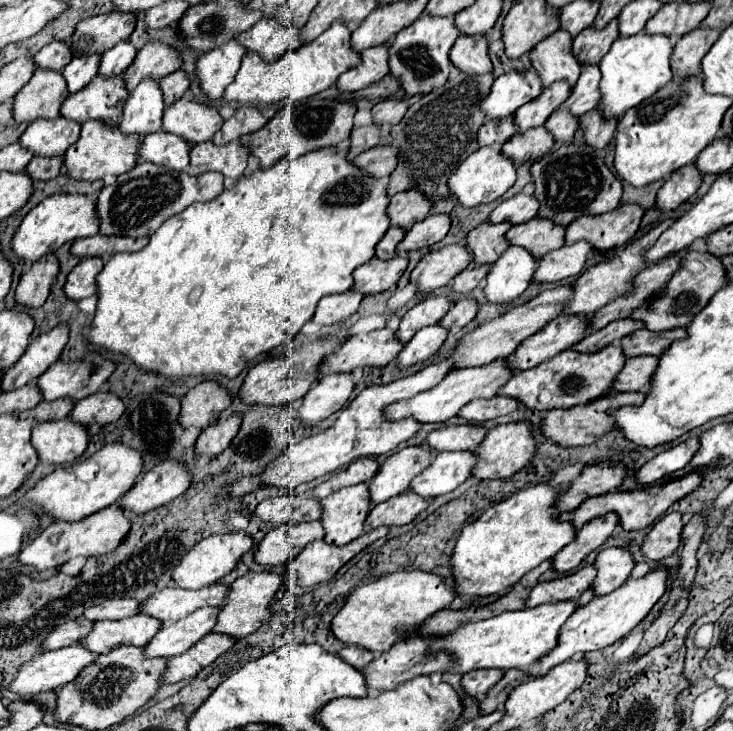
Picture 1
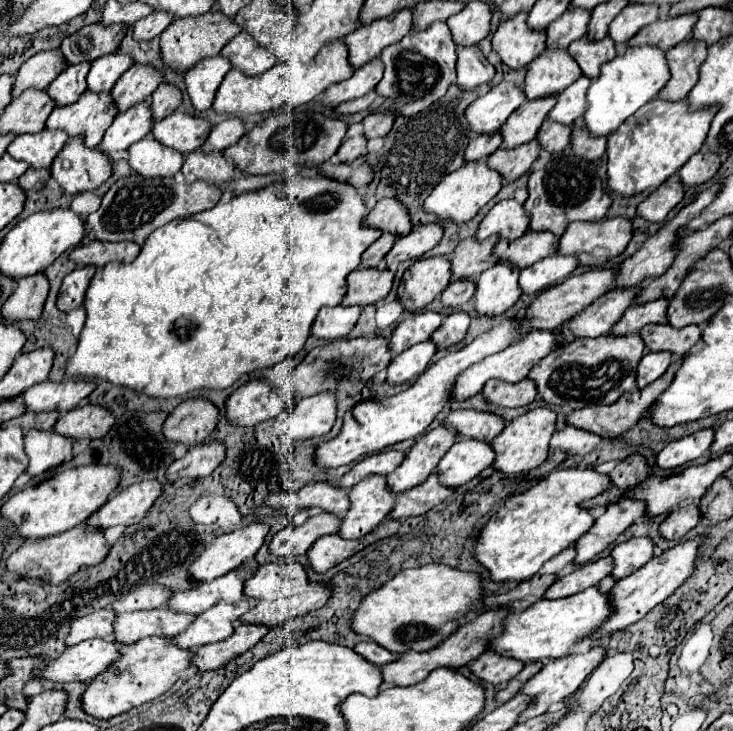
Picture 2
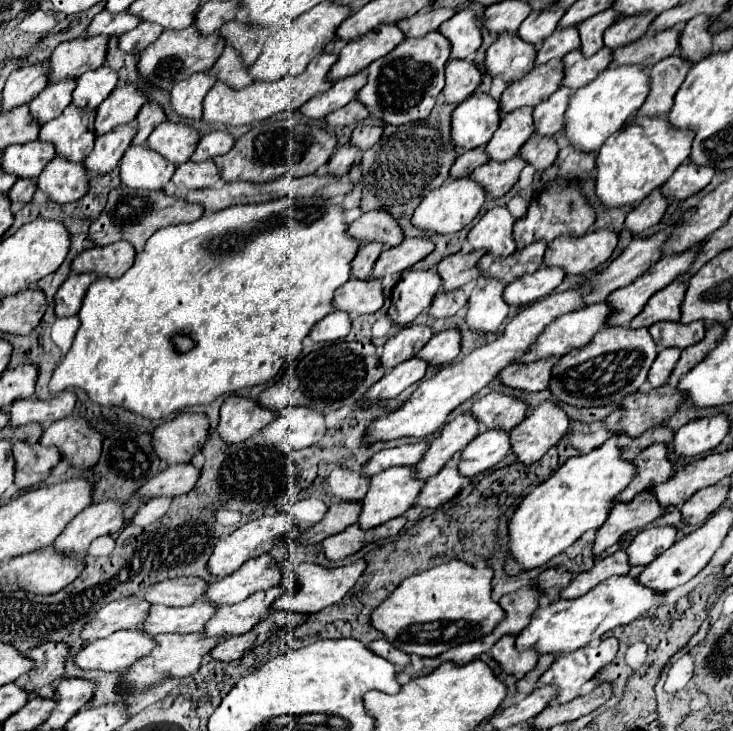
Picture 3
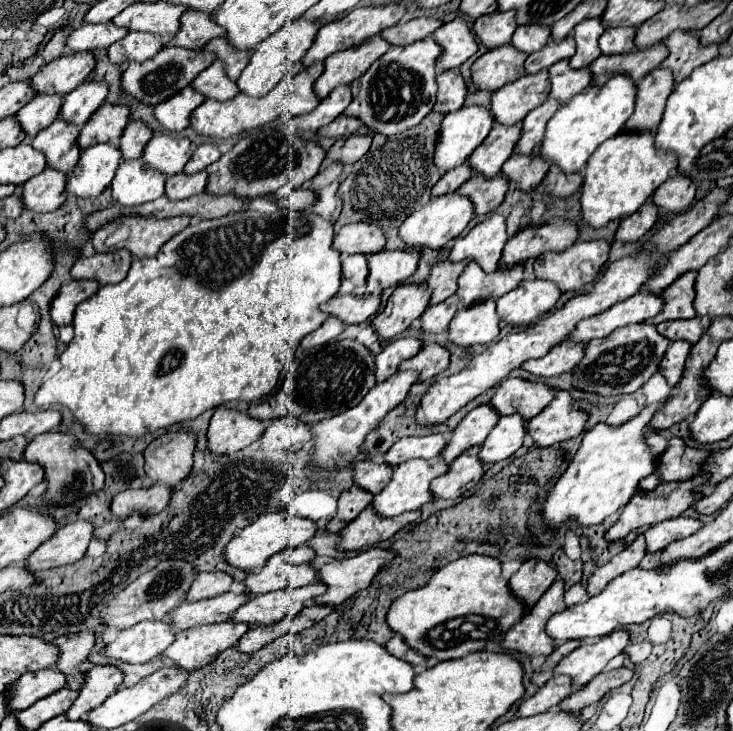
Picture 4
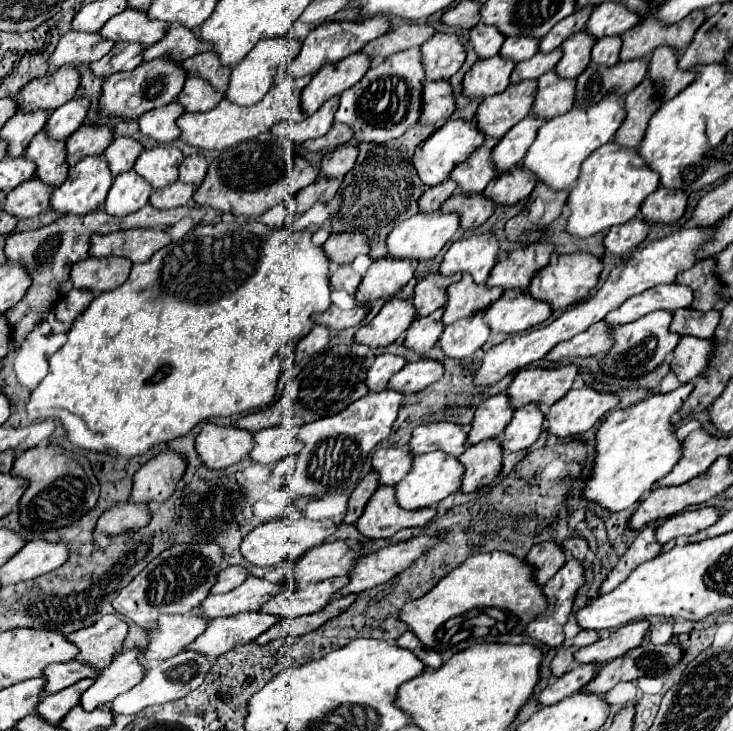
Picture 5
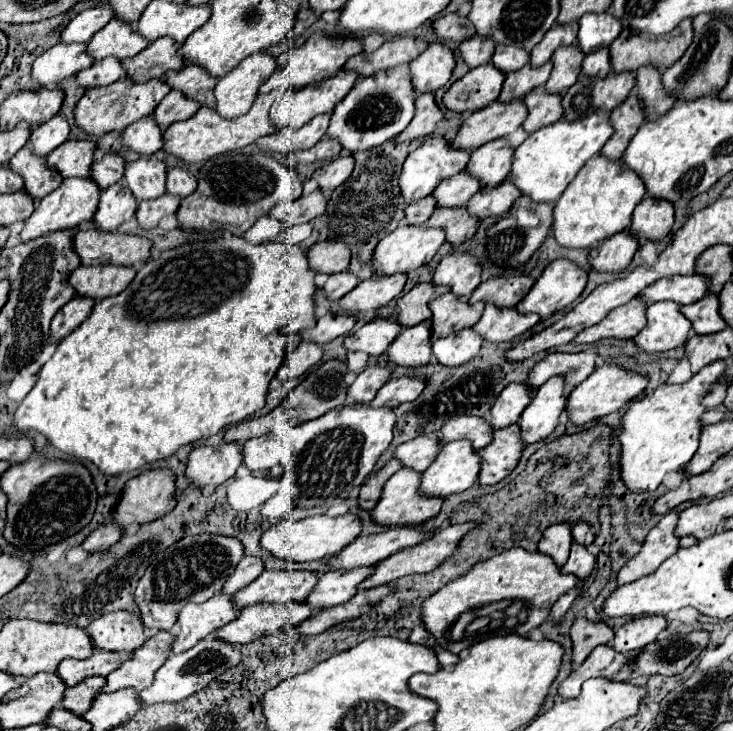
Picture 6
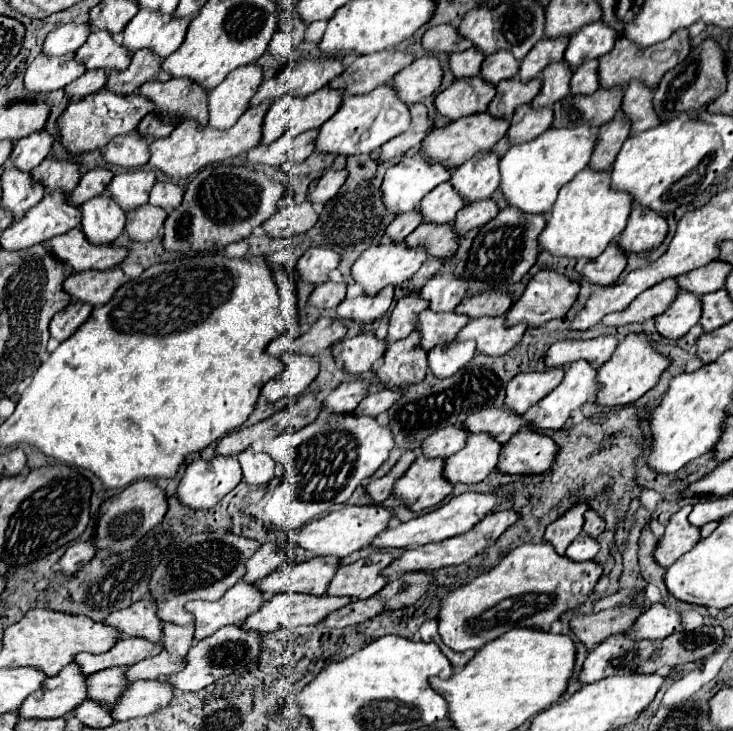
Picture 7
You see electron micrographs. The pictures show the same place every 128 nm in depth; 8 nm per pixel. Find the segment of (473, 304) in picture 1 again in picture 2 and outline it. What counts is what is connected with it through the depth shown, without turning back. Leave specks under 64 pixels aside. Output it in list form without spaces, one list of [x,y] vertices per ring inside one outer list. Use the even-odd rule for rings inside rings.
[[[452,312],[440,328],[436,328],[436,332],[432,334],[432,340],[438,348],[450,348],[456,342],[464,340],[464,334],[468,330],[470,324],[470,316],[466,312]]]

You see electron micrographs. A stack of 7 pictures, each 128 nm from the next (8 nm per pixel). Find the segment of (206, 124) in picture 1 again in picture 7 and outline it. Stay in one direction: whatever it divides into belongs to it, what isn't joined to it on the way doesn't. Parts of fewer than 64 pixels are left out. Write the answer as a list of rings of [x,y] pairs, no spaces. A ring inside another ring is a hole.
[[[138,168],[138,170],[130,170],[130,172],[122,172],[122,174],[114,176],[114,180],[106,188],[106,192],[124,210],[132,210],[132,208],[148,202],[148,196],[150,196],[154,182],[156,182],[154,170]]]

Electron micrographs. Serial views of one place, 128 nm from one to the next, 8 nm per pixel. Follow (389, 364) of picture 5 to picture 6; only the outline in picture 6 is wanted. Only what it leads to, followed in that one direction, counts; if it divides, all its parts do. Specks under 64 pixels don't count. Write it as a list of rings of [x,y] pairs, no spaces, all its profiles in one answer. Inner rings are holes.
[[[370,366],[348,386],[348,400],[350,402],[372,402],[378,390],[388,382],[390,368],[386,366]]]

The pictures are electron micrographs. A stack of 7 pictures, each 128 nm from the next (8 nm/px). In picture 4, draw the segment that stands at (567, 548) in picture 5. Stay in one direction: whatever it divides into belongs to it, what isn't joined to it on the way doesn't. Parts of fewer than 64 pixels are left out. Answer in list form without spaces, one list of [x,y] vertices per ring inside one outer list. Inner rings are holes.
[[[558,550],[552,558],[552,564],[554,568],[558,570],[558,576],[564,580],[564,588],[568,590],[570,586],[578,584],[580,578],[582,578],[582,562],[572,562],[568,560],[568,556],[564,554],[564,550]]]

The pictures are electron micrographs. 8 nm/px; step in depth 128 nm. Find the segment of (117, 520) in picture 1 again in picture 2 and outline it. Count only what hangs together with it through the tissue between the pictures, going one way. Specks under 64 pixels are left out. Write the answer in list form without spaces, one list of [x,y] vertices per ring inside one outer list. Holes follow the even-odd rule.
[[[74,526],[72,530],[26,540],[10,558],[8,558],[8,570],[14,574],[20,574],[24,578],[48,578],[52,584],[64,582],[68,576],[76,574],[84,566],[96,566],[100,560],[106,558],[110,552],[110,544],[104,538],[104,532],[100,528],[84,528]]]

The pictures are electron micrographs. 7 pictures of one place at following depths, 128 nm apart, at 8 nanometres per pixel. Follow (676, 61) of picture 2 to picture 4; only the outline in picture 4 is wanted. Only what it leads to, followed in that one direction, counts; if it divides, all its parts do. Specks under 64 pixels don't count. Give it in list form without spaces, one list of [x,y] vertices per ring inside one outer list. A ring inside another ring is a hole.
[[[654,68],[650,74],[646,74],[638,82],[636,110],[628,118],[624,130],[628,132],[656,130],[672,90],[674,90],[674,76],[670,68]]]

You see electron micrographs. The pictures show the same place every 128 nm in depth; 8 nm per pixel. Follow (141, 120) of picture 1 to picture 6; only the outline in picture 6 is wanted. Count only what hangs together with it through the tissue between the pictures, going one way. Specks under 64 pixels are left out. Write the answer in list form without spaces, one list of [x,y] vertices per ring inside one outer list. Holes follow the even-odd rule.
[[[64,178],[60,188],[56,188],[54,192],[50,192],[48,196],[44,196],[42,200],[36,202],[36,210],[26,220],[24,230],[20,232],[20,238],[32,240],[36,236],[44,236],[54,230],[68,230],[68,228],[88,222],[94,216],[94,212],[98,210],[100,192],[102,192],[100,186],[92,178]]]

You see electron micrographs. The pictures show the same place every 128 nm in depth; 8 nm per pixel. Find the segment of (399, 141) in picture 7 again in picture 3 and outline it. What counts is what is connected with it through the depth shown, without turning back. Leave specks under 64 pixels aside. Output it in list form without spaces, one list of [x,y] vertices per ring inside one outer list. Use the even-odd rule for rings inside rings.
[[[448,60],[446,66],[446,86],[444,86],[444,100],[452,104],[464,102],[478,86],[482,84],[482,72],[474,66],[472,60]]]

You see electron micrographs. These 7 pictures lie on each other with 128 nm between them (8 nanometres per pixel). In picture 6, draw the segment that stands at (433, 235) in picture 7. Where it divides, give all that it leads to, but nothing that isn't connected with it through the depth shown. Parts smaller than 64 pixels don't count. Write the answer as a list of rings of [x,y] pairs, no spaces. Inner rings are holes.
[[[438,206],[430,220],[426,222],[428,228],[444,228],[446,240],[458,248],[464,240],[472,238],[480,226],[480,218],[472,216],[466,208],[442,208]]]

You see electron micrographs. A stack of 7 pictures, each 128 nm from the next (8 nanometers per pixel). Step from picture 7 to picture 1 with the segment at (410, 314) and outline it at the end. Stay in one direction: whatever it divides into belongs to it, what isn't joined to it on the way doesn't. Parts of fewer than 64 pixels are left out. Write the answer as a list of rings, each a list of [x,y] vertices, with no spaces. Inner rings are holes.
[[[484,222],[478,228],[474,228],[468,234],[468,246],[474,252],[474,262],[472,266],[478,264],[494,264],[502,252],[510,246],[506,240],[506,232],[512,228],[512,224],[502,222],[502,224],[490,224]]]

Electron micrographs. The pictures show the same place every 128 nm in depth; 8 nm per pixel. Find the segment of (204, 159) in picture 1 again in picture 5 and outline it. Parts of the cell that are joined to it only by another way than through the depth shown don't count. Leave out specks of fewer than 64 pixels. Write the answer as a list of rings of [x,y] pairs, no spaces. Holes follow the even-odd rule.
[[[178,180],[178,182],[170,184],[170,186],[154,190],[154,194],[150,196],[150,204],[160,208],[160,210],[178,208],[178,206],[188,204],[188,200],[192,200],[194,192],[196,192],[194,184],[184,184],[184,182]]]

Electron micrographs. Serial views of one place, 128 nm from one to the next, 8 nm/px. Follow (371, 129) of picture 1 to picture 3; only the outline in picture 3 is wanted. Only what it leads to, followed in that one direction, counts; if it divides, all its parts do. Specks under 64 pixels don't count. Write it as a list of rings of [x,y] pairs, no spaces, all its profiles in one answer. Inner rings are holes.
[[[340,146],[328,162],[328,172],[336,172],[336,176],[346,176],[350,168],[360,160],[362,160],[362,152],[356,146]]]

